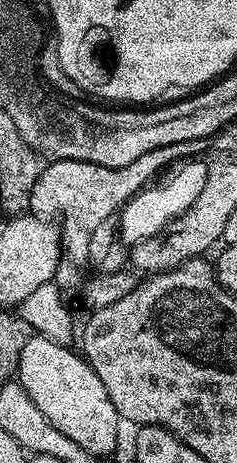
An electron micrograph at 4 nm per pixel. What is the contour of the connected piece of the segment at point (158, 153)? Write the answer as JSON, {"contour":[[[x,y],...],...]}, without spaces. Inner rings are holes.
{"contour":[[[192,140],[179,142],[175,146],[163,146],[135,158],[129,166],[95,166],[95,162],[82,160],[53,161],[39,174],[35,190],[31,190],[29,212],[34,216],[52,218],[59,222],[63,229],[63,252],[68,259],[84,265],[88,261],[88,243],[92,231],[107,218],[116,217],[130,197],[140,192],[152,181],[152,176],[160,168],[168,166],[172,160],[184,161],[186,158],[197,158],[207,147],[206,141]],[[151,179],[151,180],[149,180]],[[149,180],[149,181],[148,181]],[[65,227],[65,228],[64,228]]]}

